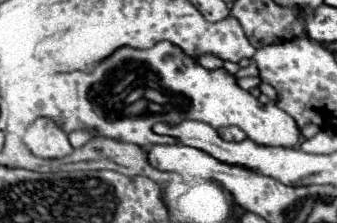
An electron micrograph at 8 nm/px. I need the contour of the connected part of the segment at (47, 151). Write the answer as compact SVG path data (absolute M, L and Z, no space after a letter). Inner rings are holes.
M38 117L30 127L26 127L24 145L34 155L44 159L60 159L72 151L68 135L62 131L62 127L46 117Z

